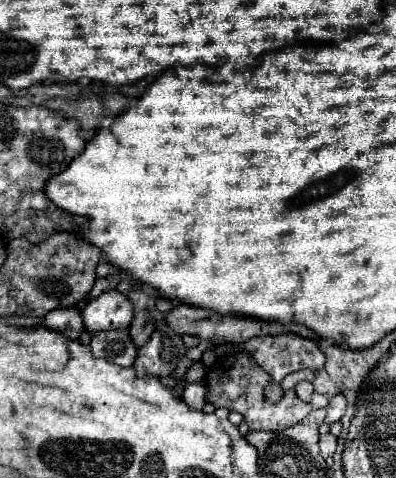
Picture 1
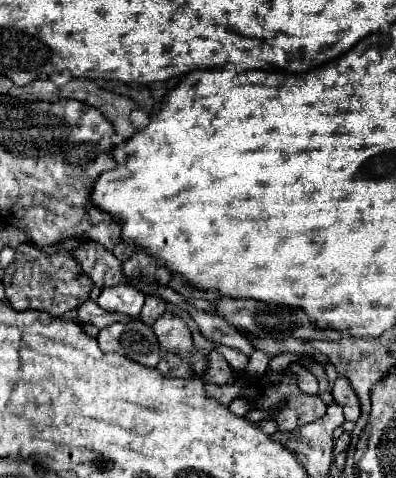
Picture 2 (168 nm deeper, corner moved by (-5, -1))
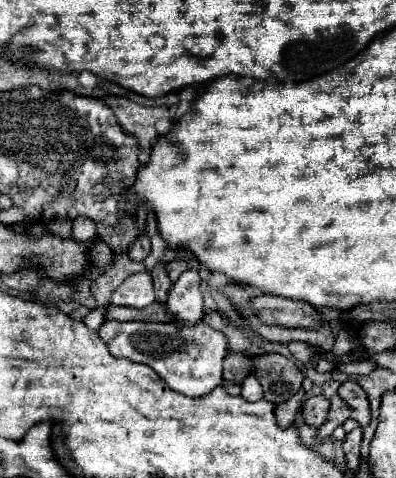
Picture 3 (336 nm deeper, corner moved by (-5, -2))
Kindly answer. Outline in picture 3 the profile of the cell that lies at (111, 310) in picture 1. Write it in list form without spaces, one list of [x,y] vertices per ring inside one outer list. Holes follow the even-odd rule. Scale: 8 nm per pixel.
[[[147,272],[135,274],[127,278],[113,294],[111,294],[111,304],[117,306],[129,306],[129,308],[145,308],[151,302],[155,302],[155,292],[153,292],[153,282]]]

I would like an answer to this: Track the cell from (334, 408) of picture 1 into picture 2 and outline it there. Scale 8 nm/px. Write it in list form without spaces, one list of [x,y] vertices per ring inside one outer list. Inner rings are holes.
[[[337,377],[331,393],[333,393],[333,399],[343,407],[345,419],[347,421],[357,421],[359,415],[361,415],[361,405],[359,405],[359,399],[357,399],[357,395],[355,395],[349,379]]]

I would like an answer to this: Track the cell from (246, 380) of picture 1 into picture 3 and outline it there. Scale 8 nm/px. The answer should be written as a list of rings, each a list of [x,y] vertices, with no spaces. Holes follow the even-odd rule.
[[[311,396],[301,406],[301,418],[311,428],[319,428],[325,422],[327,412],[329,412],[329,400],[325,396]]]

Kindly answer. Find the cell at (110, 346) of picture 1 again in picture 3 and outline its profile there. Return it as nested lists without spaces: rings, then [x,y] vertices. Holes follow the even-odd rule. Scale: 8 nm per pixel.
[[[105,320],[99,328],[99,336],[101,340],[107,344],[109,352],[117,358],[127,358],[139,364],[145,364],[149,368],[153,368],[173,390],[185,394],[185,396],[205,396],[207,392],[211,392],[215,386],[219,386],[223,382],[221,378],[221,362],[227,354],[227,338],[213,330],[211,326],[205,324],[197,324],[197,326],[183,326],[177,328],[171,322],[119,322],[119,320]]]

